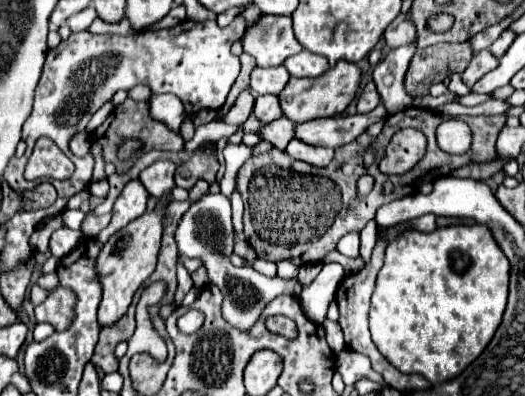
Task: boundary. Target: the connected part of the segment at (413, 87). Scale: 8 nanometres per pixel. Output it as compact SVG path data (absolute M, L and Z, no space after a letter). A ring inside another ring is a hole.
M469 42L461 44L435 44L429 48L419 48L409 64L405 76L405 90L409 96L429 94L429 86L443 82L453 72L463 72L473 56Z

